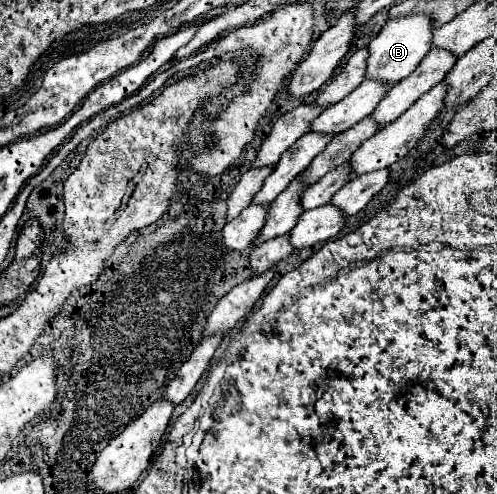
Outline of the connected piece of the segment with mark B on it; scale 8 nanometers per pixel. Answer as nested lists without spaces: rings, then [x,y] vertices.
[[[397,17],[395,21],[389,21],[381,29],[381,33],[367,45],[369,57],[367,57],[365,79],[395,85],[397,81],[407,77],[419,65],[419,61],[431,51],[431,37],[433,29],[427,17]]]

